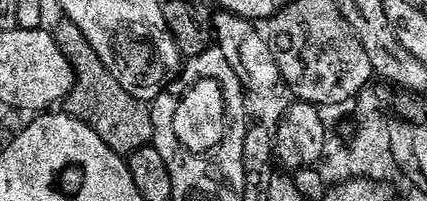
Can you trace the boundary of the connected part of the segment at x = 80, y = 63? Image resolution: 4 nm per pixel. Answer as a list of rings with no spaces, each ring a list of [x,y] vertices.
[[[66,20],[59,30],[53,31],[53,36],[74,69],[74,87],[64,103],[65,113],[88,124],[88,128],[92,128],[92,132],[96,132],[96,136],[100,136],[100,140],[104,140],[104,144],[108,144],[108,148],[117,154],[129,156],[151,145],[154,141],[154,125],[150,106],[120,88],[120,80],[116,80],[112,72],[104,68],[100,56],[96,56],[96,48],[88,44],[84,32]]]

